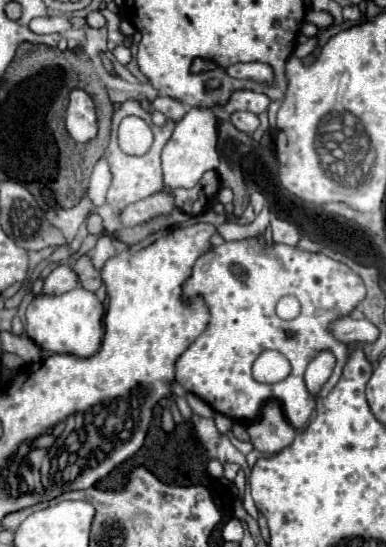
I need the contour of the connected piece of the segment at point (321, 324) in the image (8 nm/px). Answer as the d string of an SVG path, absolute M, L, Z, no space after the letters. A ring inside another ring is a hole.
M250 237L222 243L200 255L190 277L182 285L182 297L184 303L202 297L210 311L210 321L178 357L176 381L188 393L208 401L214 411L236 421L254 421L264 401L276 399L280 401L288 423L302 429L316 407L316 399L328 395L348 361L348 345L338 341L330 327L340 317L350 315L356 305L364 301L366 287L362 277L346 263L324 253L310 253L284 243L266 245L260 243L258 237ZM284 295L294 295L302 301L302 313L292 321L284 321L276 315L276 303ZM286 329L294 335L286 337ZM264 349L276 349L292 363L292 375L288 375L288 379L274 385L264 385L252 379L252 363ZM322 349L330 349L336 355L336 367L322 391L312 397L304 383L304 371Z

